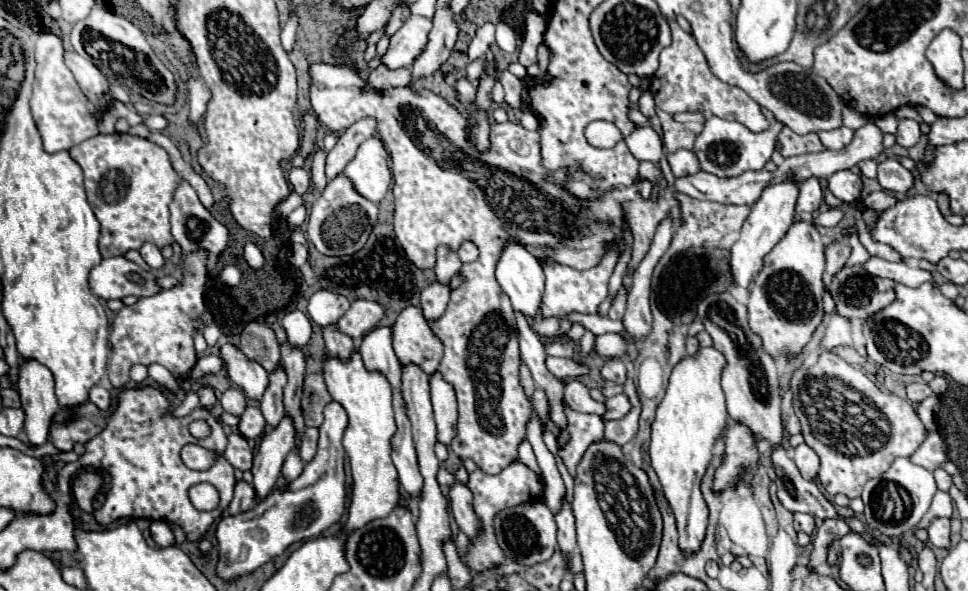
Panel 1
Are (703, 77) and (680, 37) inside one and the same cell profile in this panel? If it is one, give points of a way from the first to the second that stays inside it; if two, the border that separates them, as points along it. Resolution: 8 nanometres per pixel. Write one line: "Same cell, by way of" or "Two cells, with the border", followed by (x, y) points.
Same cell, by way of (679, 61)

